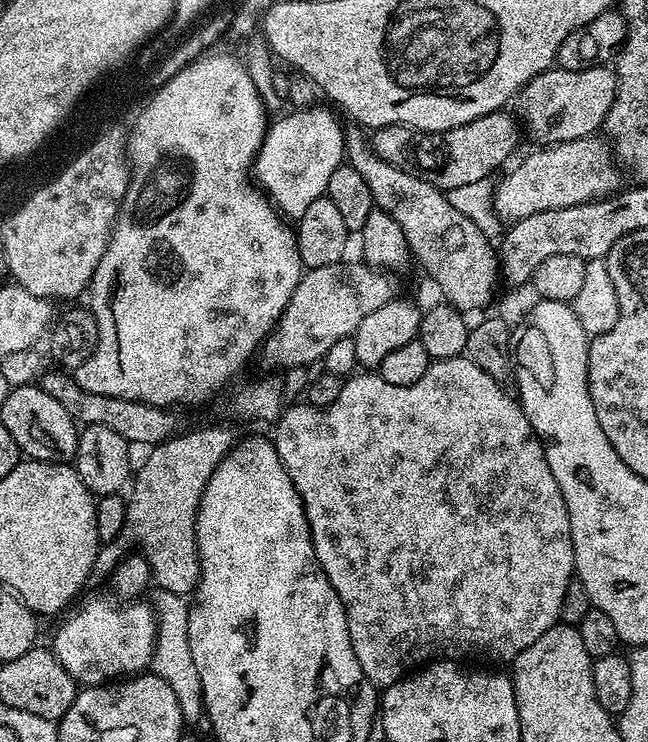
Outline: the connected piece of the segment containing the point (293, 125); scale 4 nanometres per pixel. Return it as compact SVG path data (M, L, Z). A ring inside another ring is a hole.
M302 108L299 111L289 111L289 116L284 116L281 120L273 119L268 126L268 133L264 136L264 141L260 147L260 152L256 155L254 165L254 180L262 189L265 196L272 201L277 212L289 221L299 221L302 214L306 214L306 206L314 202L321 194L327 193L330 174L338 170L340 164L345 163L344 155L344 128L340 120L331 112L333 109Z

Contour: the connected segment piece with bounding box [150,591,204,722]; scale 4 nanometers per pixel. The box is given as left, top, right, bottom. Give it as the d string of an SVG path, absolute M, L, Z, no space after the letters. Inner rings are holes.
M157 591L156 597L150 600L156 614L156 645L152 651L151 675L162 678L178 698L185 721L201 719L204 712L202 686L198 678L198 669L194 666L194 657L190 655L190 634L188 633L189 601L178 594Z

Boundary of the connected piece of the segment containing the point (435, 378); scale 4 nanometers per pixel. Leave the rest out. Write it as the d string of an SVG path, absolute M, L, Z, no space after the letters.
M467 355L455 356L429 363L426 374L422 374L422 378L418 378L418 382L414 382L414 386L394 386L391 382L383 380L379 374L353 374L344 380L342 394L338 394L338 398L334 398L334 402L330 402L328 408L315 408L313 404L307 402L296 402L300 404L294 405L293 408L292 405L285 407L280 414L280 419L274 425L276 433L271 433L270 439L276 445L278 458L282 458L282 466L286 466L286 474L290 474L290 482L294 482L294 486L300 495L318 562L322 566L330 586L334 586L338 598L342 598L342 606L346 610L346 618L350 626L350 642L354 646L358 666L362 666L362 674L366 674L368 681L375 684L377 689L386 689L394 681L403 680L405 675L411 673L417 666L424 666L429 662L438 660L454 660L457 662L489 660L492 663L489 665L492 666L499 665L496 664L499 660L511 662L515 660L518 654L522 654L522 650L526 650L526 646L538 642L538 638L542 638L542 634L546 634L546 630L553 628L560 620L562 598L566 598L566 586L574 579L576 570L570 518L566 510L566 502L562 498L562 490L558 486L558 482L554 482L554 474L550 474L550 462L546 462L544 443L536 437L536 431L530 426L530 422L520 406L519 399L513 393L511 396L504 387L505 385L501 381L495 380L490 374L486 374L486 370L482 370L482 366L478 366L474 361L468 359Z

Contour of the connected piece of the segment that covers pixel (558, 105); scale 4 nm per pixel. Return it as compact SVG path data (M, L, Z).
M553 66L538 74L514 97L515 115L523 131L540 146L561 144L578 138L595 136L604 127L606 114L614 106L616 74L611 67L566 70Z

